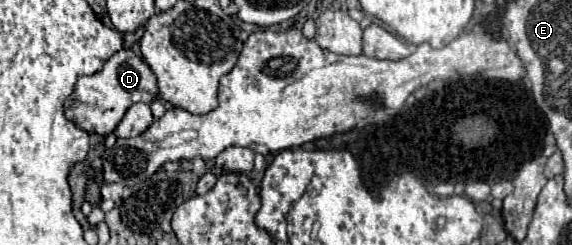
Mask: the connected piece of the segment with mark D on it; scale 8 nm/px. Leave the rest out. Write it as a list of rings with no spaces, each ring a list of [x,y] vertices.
[[[119,50],[105,62],[101,72],[95,72],[93,76],[81,76],[77,80],[73,94],[67,98],[65,104],[65,118],[89,134],[107,136],[117,128],[131,104],[151,102],[155,92],[157,78],[147,62],[139,58],[133,50]]]

